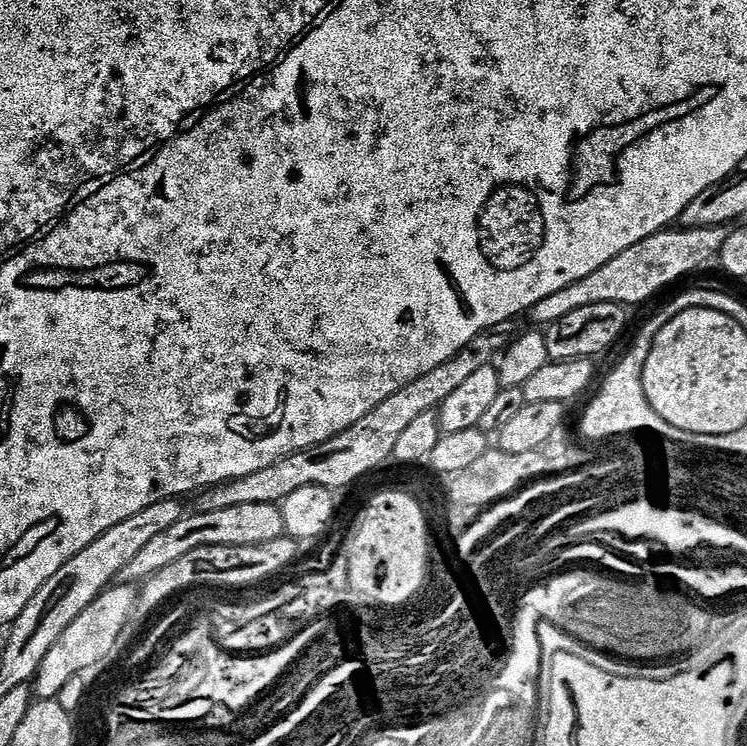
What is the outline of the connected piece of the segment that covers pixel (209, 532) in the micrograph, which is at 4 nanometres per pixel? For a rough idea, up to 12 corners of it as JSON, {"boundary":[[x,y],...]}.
{"boundary":[[274,504],[185,514],[120,572],[143,582],[198,546],[285,535]]}

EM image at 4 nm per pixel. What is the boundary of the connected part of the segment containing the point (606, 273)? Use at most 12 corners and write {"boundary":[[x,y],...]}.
{"boundary":[[669,226],[530,310],[549,326],[644,304],[717,259],[729,229]]}

